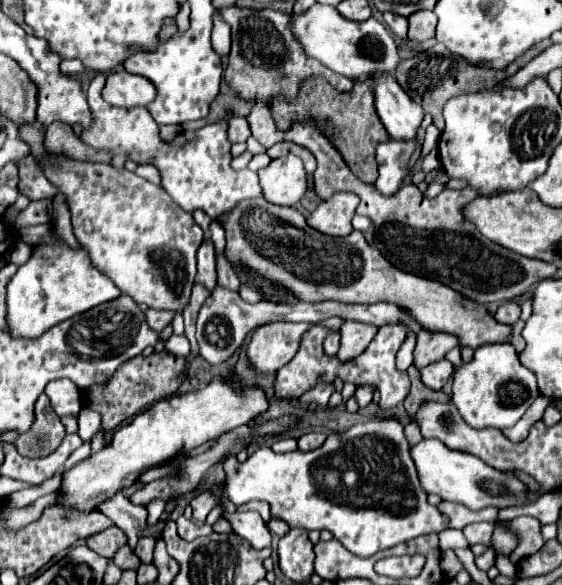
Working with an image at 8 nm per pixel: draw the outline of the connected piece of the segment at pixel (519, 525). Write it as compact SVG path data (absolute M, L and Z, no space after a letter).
M517 517L517 519L511 519L511 521L499 521L499 525L507 525L517 535L517 547L509 555L511 563L515 563L515 565L519 561L523 561L525 557L537 553L545 543L543 537L541 537L541 531L539 531L541 523L533 517Z

